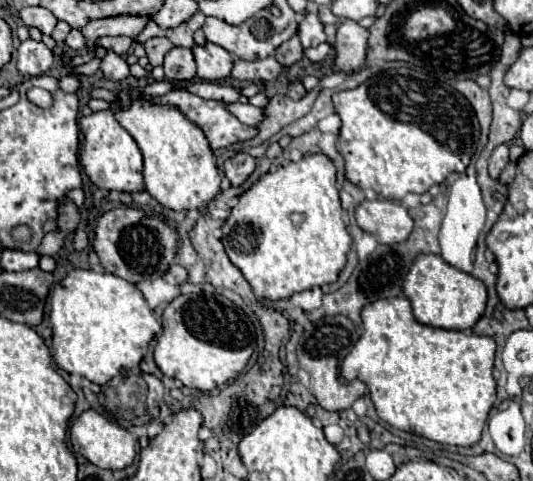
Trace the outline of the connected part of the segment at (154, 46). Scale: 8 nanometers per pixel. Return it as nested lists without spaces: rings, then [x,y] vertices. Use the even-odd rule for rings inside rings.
[[[154,37],[154,39],[146,41],[144,47],[146,47],[146,53],[148,53],[150,65],[162,65],[164,55],[166,55],[174,45],[172,45],[166,37]]]

